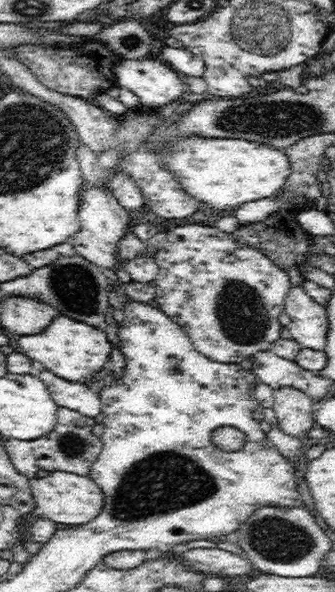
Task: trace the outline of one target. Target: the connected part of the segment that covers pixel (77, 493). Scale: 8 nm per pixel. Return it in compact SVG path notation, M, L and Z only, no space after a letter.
M52 471L48 476L30 478L29 485L35 500L35 509L31 512L33 519L45 516L55 523L83 525L96 518L104 506L102 489L90 476Z

